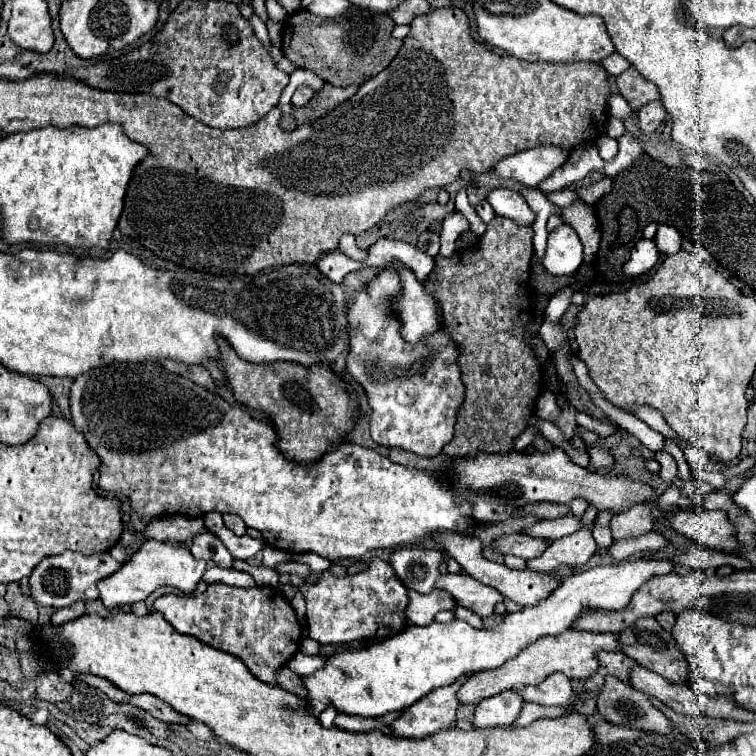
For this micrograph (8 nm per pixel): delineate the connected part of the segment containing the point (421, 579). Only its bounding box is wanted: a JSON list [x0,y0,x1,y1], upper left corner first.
[390,546,444,594]

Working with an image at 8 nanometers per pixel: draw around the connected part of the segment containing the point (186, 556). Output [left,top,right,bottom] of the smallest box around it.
[98,540,206,610]

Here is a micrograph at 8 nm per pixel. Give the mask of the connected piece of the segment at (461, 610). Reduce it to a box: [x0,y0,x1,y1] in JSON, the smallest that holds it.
[455,606,484,629]

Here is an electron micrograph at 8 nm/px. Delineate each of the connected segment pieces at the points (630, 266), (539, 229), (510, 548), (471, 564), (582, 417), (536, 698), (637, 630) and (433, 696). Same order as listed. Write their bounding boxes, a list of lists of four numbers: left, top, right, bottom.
[[624,239,658,276],[522,190,562,262],[494,534,548,560],[436,534,556,604],[576,412,619,439],[522,674,584,708],[620,618,690,684],[390,682,460,738]]

